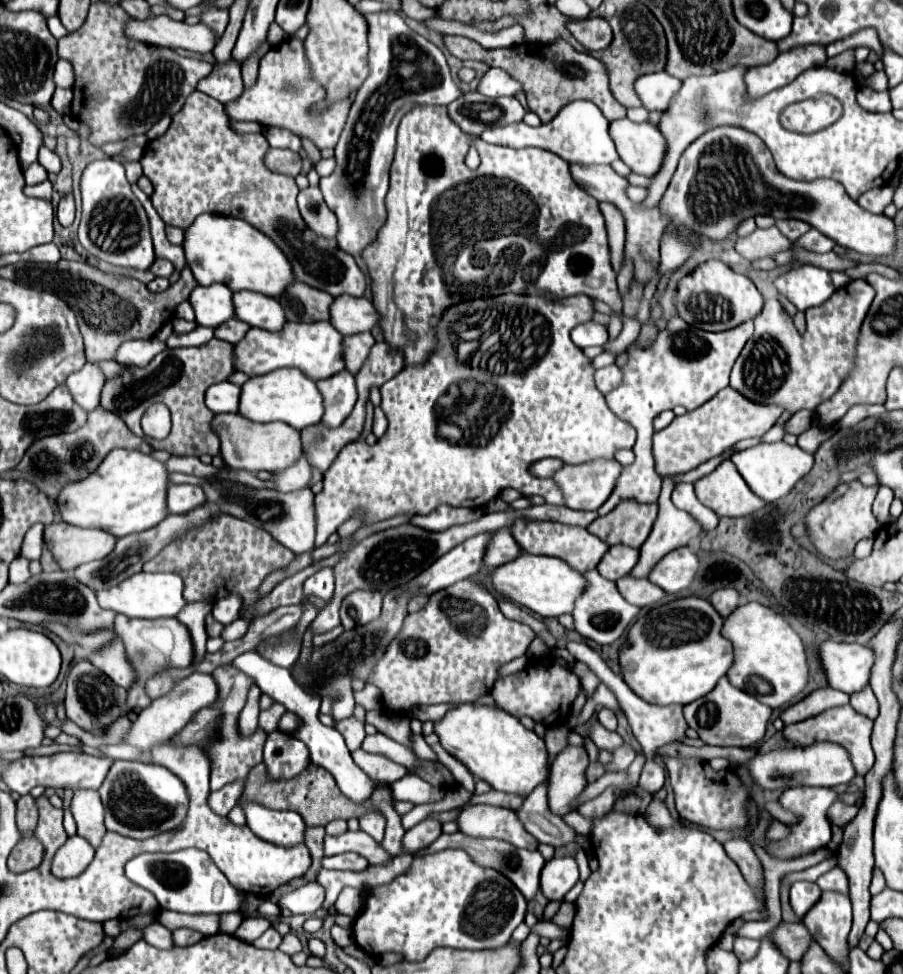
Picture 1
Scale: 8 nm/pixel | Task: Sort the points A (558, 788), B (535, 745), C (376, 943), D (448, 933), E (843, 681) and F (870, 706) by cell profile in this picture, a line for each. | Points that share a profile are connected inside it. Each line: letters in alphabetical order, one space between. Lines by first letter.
A
B
C D
E
F

